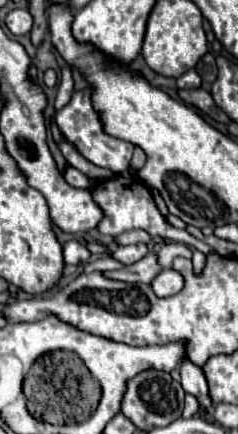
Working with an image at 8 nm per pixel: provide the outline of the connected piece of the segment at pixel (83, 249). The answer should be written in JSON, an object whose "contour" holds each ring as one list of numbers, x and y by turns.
{"contour":[[71,240,63,246,63,260,65,264,85,264,91,258,91,252,83,242]]}

